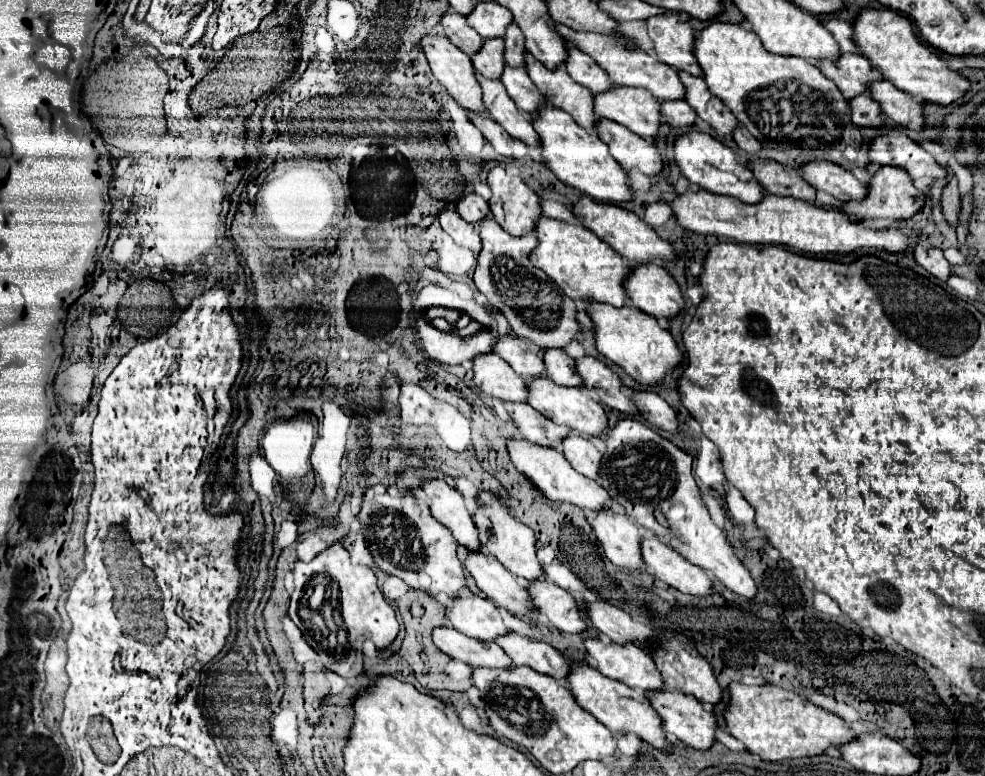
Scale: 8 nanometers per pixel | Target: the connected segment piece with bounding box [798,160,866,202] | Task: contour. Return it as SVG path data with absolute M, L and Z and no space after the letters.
M828 160L802 164L798 170L802 172L802 178L810 186L814 186L816 190L824 190L824 192L832 194L840 202L858 200L866 192L866 186L860 180L856 180L842 166L838 166L834 162L828 162Z

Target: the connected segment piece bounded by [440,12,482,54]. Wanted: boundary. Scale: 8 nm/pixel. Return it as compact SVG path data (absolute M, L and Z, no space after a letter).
M444 12L442 20L440 20L440 28L444 32L444 36L450 38L450 42L454 46L458 46L462 52L466 54L474 54L480 48L480 34L476 34L476 30L472 30L464 16L456 14L456 12Z

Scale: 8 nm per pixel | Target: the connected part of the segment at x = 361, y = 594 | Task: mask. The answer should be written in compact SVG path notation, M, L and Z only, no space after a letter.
M336 542L332 544L328 550L320 552L314 560L304 562L304 560L296 560L294 564L294 590L298 590L298 598L294 598L294 602L300 600L300 594L304 596L306 592L302 590L302 586L338 586L338 602L340 602L340 614L346 626L346 636L348 636L348 648L352 648L352 656L330 656L328 652L320 652L320 660L326 662L326 666L330 670L334 670L336 674L344 676L344 678L356 678L358 674L364 672L362 666L362 644L366 640L372 640L378 648L386 648L392 644L392 640L398 634L398 620L396 614L392 610L390 604L386 604L382 592L376 586L376 576L368 566L360 566L354 564L350 560L348 550Z

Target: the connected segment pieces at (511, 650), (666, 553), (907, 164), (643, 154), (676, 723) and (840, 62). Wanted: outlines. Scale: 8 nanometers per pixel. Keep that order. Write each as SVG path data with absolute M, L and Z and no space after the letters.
M508 632L496 638L496 644L506 650L506 654L516 666L530 666L532 670L548 674L556 680L564 680L568 672L564 656L546 642L520 636L518 632Z
M656 536L642 540L642 558L648 566L648 572L666 584L678 588L684 594L704 596L712 590L712 578L694 566L668 544L660 542Z
M888 128L888 134L872 138L868 146L868 156L872 162L884 166L904 168L914 186L928 190L936 178L944 178L946 170L914 140L896 128Z
M602 118L596 122L594 132L604 144L608 144L610 154L624 170L636 168L646 176L654 176L662 170L662 156L658 154L656 146L650 140L620 126L618 122Z
M652 690L646 698L658 712L662 728L668 734L698 750L712 746L716 718L712 712L706 712L696 698L668 690Z
M842 52L836 60L820 60L818 68L838 86L846 100L854 98L856 94L864 94L868 82L880 78L878 70L872 70L868 60L852 52Z

